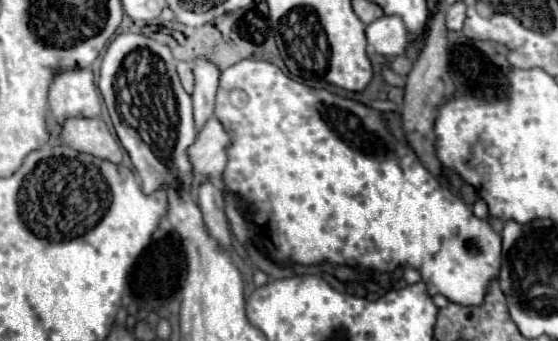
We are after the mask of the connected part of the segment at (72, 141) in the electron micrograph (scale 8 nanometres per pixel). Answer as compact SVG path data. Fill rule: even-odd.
M99 118L95 120L67 120L63 126L63 142L77 152L87 152L95 158L121 164L123 146L109 132L107 124Z

